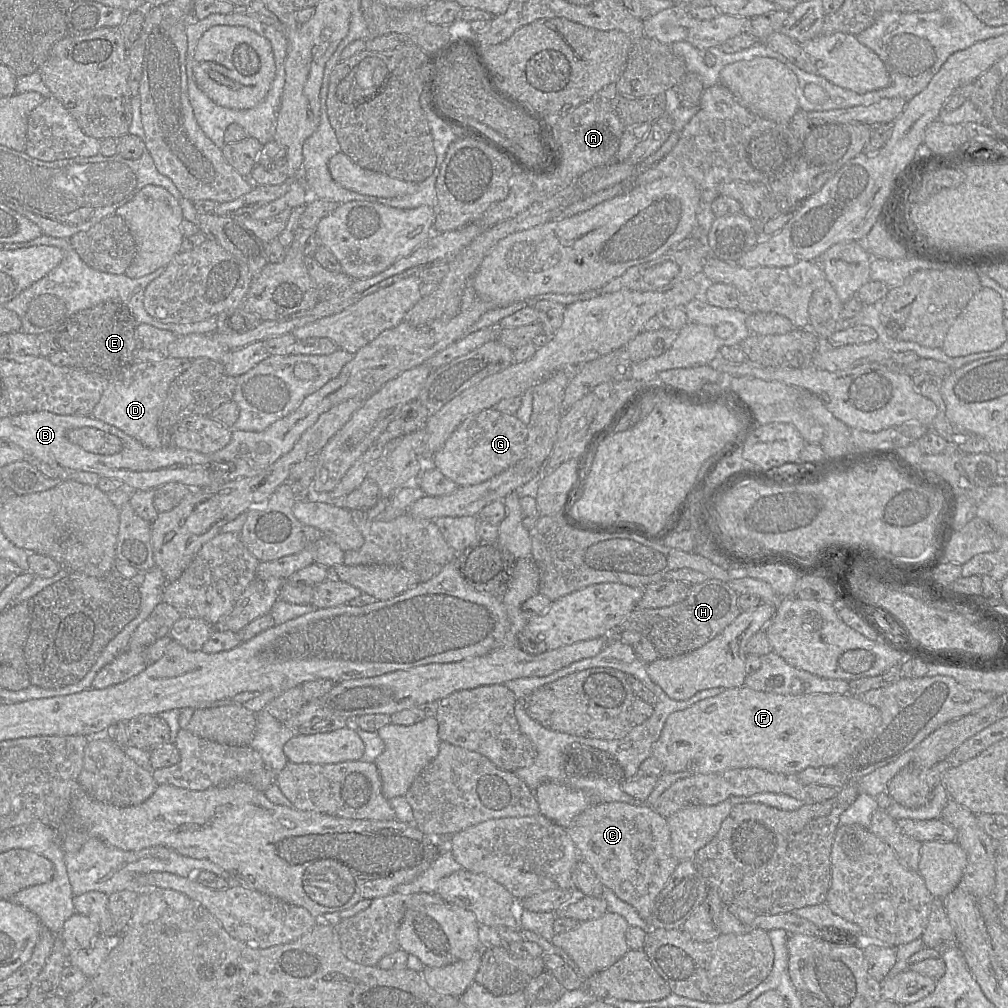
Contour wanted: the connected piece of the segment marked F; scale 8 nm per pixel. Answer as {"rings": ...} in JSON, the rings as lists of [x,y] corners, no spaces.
{"rings":[[[744,685],[728,688],[717,696],[671,713],[651,755],[661,762],[666,773],[710,774],[756,767],[776,773],[798,774],[807,768],[836,765],[868,739],[880,722],[879,709],[867,704],[861,697],[836,693],[777,694],[753,690]]]}

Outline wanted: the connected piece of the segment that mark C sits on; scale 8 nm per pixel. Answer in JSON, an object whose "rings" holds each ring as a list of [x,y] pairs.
{"rings":[[[616,801],[604,802],[590,806],[565,829],[576,846],[580,858],[592,867],[602,885],[612,890],[618,898],[633,906],[641,918],[648,920],[656,898],[679,862],[673,853],[667,818],[658,814],[647,803],[634,805]]]}

